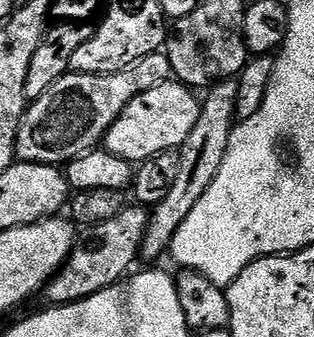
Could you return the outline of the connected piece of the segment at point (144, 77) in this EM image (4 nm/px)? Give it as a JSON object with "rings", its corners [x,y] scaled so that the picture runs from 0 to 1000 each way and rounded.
{"rings":[[[500,151],[465,163],[449,181],[401,196],[376,217],[236,217],[213,214],[172,246],[172,258],[134,270],[121,294],[108,294],[80,320],[70,365],[57,377],[51,415],[51,478],[83,484],[134,484],[182,496],[213,493],[239,466],[283,454],[328,421],[347,377],[369,362],[376,341],[420,303],[430,288],[452,282],[452,270],[478,270],[478,258],[503,258],[519,240],[551,237],[548,202],[532,154]]]}

